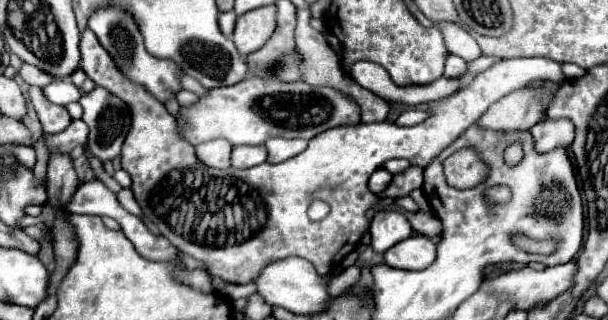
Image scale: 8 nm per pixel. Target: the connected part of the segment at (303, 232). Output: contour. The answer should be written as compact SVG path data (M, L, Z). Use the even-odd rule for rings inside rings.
M87 28L81 36L81 68L83 72L97 84L109 90L113 96L121 98L131 114L131 128L125 136L121 148L121 166L129 172L133 180L133 194L139 202L143 214L155 222L161 234L181 252L205 262L211 274L221 276L227 282L235 284L249 284L261 274L261 270L275 262L289 256L299 256L309 260L321 276L327 276L341 260L347 256L357 244L361 242L363 234L369 230L367 210L379 204L379 196L373 194L367 186L369 176L381 168L387 160L393 158L407 158L413 165L422 169L429 166L453 140L457 140L471 124L479 120L479 116L499 98L507 96L513 90L531 86L533 82L563 82L565 74L561 64L549 58L513 58L513 60L499 60L489 70L475 76L469 88L463 88L445 100L437 102L431 108L431 116L411 128L397 126L395 122L371 122L371 124L349 124L349 126L335 126L317 134L309 140L309 146L295 158L289 158L281 164L259 164L255 168L237 170L213 170L205 166L197 156L195 148L189 142L183 142L179 134L175 134L175 118L165 110L165 106L153 98L141 84L131 82L115 64L111 54L99 44L97 36ZM313 200L323 200L331 206L331 212L321 222L311 222L307 218L307 208Z

